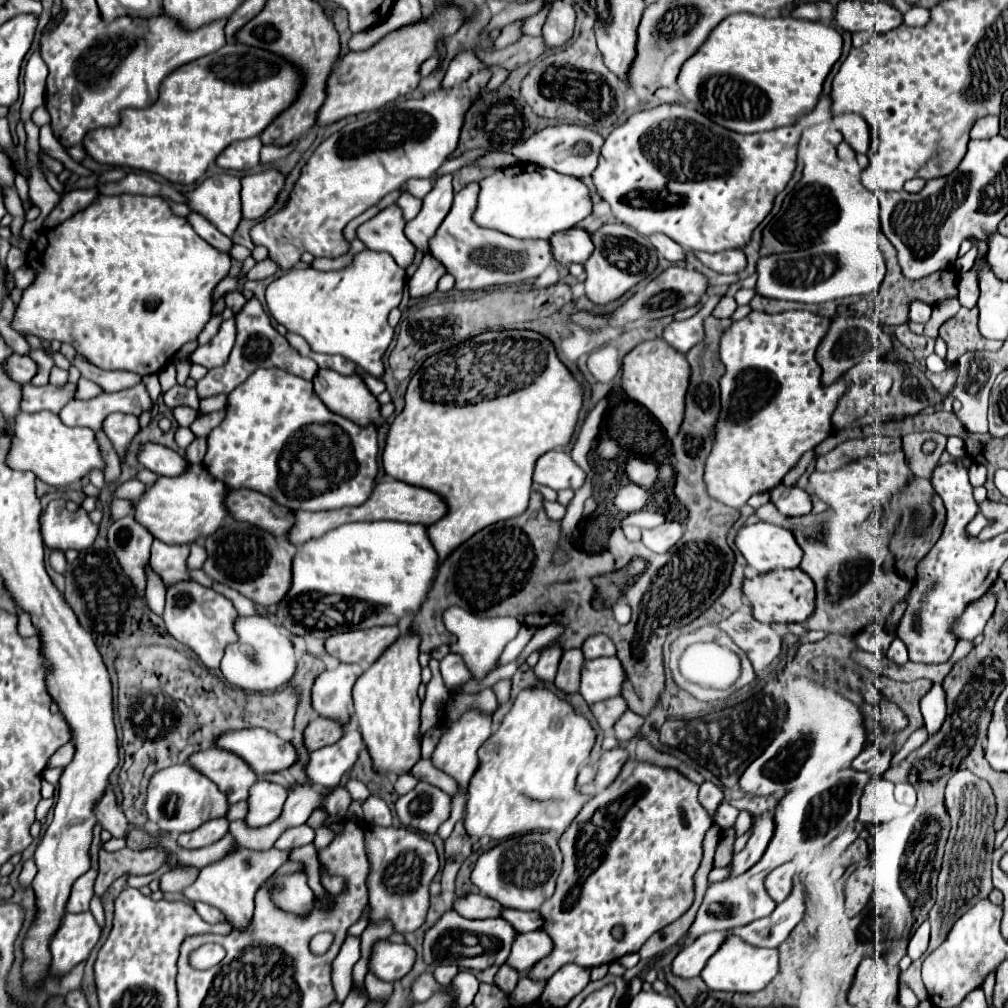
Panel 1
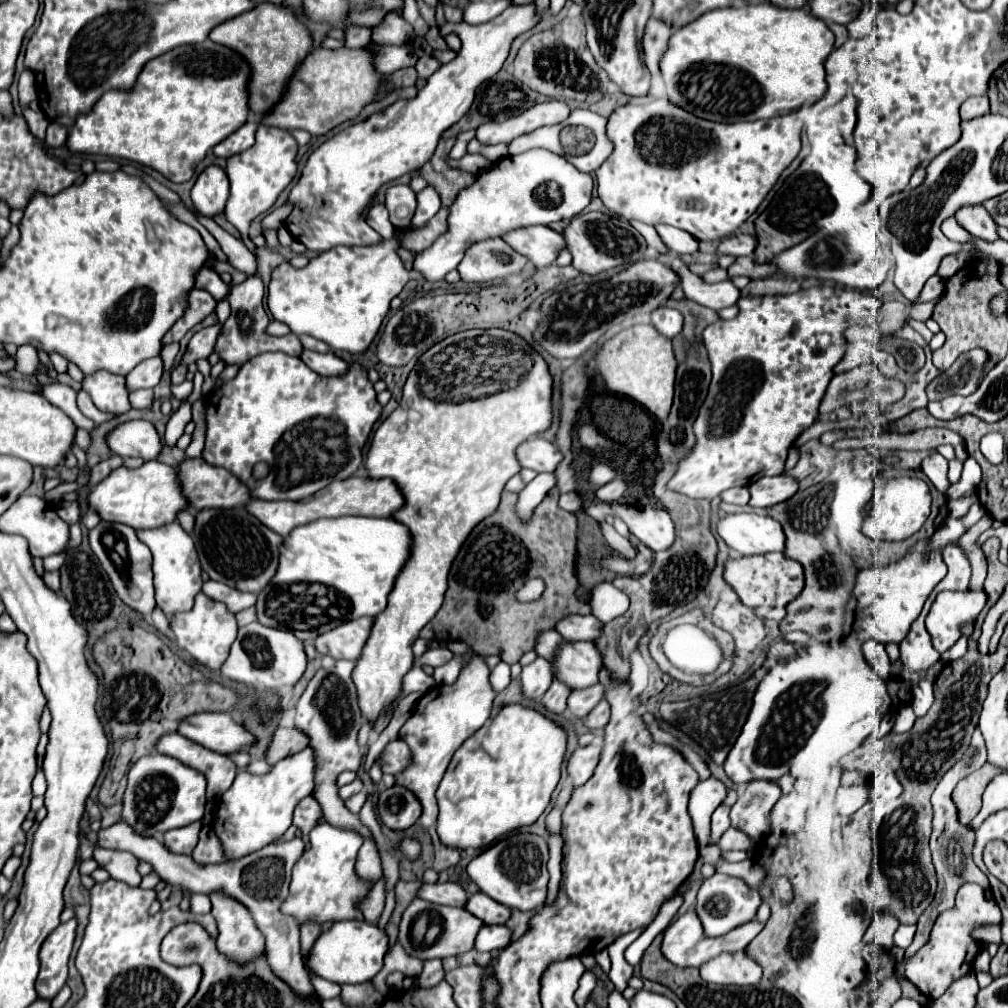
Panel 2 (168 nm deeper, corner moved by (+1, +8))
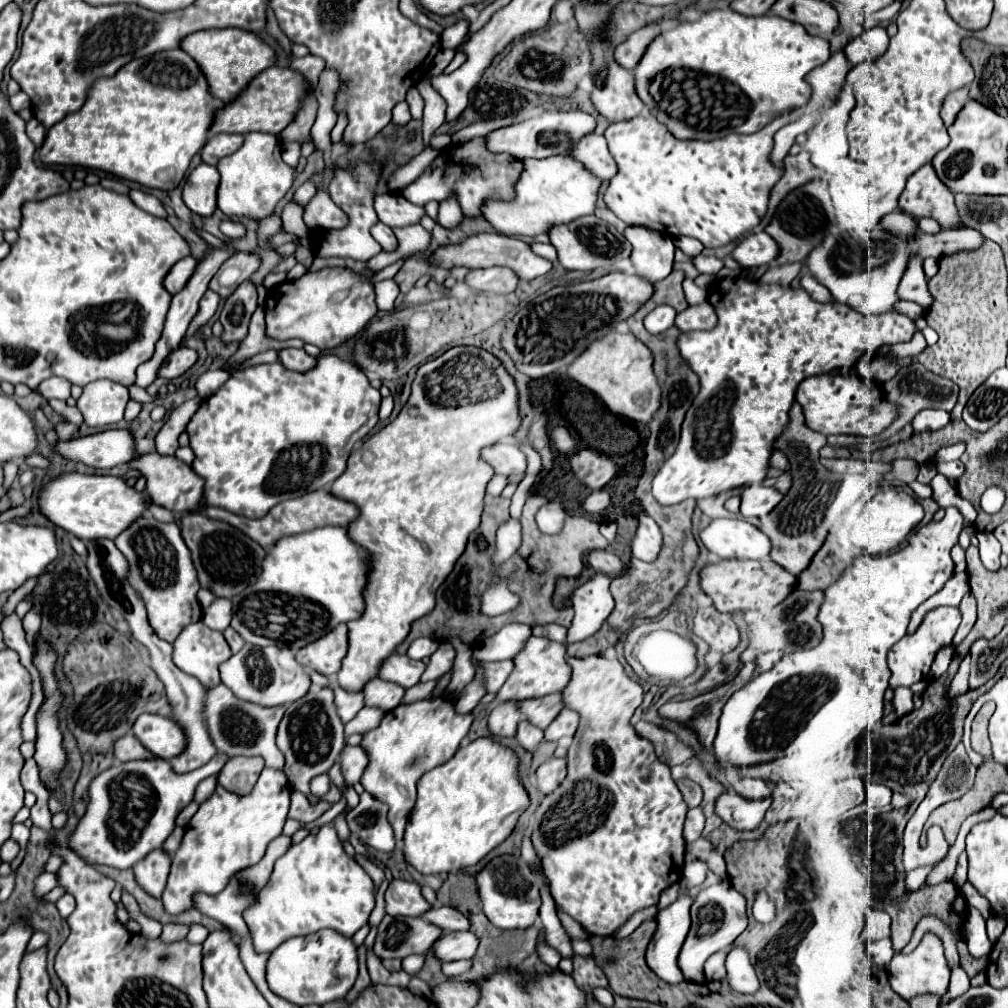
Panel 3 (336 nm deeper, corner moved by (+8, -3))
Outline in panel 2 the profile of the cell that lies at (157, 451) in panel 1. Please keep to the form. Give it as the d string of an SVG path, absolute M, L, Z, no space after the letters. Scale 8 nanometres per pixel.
M129 420L115 426L107 434L107 446L113 454L123 458L155 460L161 452L157 430L147 420Z

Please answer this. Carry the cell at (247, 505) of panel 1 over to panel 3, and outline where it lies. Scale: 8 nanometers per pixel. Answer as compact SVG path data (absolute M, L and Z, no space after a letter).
M150 453L150 455L140 455L136 461L130 461L128 467L138 469L148 479L146 489L156 505L176 513L196 513L204 507L204 479L198 477L194 469L182 463L180 459Z

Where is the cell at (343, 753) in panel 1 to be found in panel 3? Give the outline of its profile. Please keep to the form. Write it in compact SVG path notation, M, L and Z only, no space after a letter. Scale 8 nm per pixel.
M264 769L258 783L248 795L236 795L224 787L218 787L216 793L204 801L198 813L192 817L180 849L172 857L172 869L168 877L168 885L164 889L162 901L170 915L178 915L184 909L192 907L192 895L196 891L204 891L208 895L220 893L228 879L246 869L248 865L258 863L266 847L272 839L282 833L282 827L288 819L288 811L292 819L308 821L312 813L312 805L300 793L292 797L290 807L290 781L282 769Z

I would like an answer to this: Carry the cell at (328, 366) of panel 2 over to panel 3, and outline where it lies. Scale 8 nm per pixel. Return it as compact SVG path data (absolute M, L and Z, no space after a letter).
M282 349L278 355L280 363L290 371L306 373L316 367L316 357L310 357L308 353L304 353L304 349Z

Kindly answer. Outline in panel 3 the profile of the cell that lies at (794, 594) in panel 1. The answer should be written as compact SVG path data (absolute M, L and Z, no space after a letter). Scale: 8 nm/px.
M724 559L720 563L712 563L702 569L700 585L702 591L712 597L714 607L718 611L734 613L734 611L752 611L752 609L772 609L780 605L792 593L796 579L770 559L768 561Z

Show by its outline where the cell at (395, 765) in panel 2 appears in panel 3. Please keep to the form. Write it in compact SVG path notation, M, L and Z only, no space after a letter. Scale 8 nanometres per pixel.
M344 747L344 753L340 753L340 761L342 761L342 771L344 771L344 779L350 785L360 783L370 757L364 751L364 747Z

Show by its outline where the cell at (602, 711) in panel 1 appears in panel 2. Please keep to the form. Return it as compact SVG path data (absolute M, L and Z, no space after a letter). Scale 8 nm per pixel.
M595 684L583 690L571 690L569 698L567 698L567 712L583 718L587 712L591 712L591 708L603 698L603 686Z

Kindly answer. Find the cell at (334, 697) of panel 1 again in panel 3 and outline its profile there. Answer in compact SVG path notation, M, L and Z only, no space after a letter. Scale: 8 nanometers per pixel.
M322 687L308 691L302 699L294 701L280 721L276 745L286 757L284 771L288 773L292 789L312 795L310 781L322 773L328 773L344 749L344 723L334 705L334 691L330 687Z

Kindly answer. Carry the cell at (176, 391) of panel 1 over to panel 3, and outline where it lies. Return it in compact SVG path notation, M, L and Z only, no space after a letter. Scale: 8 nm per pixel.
M178 347L176 351L172 351L168 355L168 361L162 365L158 375L168 381L172 381L176 377L184 375L196 363L196 359L198 359L198 353L194 349L190 349L190 347Z

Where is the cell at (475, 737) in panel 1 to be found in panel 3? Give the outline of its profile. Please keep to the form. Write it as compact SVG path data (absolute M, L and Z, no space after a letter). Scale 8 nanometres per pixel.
M432 697L412 705L398 705L384 717L378 729L364 733L362 747L368 751L370 765L362 775L362 785L370 795L390 807L388 819L392 821L398 843L404 841L406 825L416 805L418 779L458 751L462 739L470 733L472 721L474 715L458 713L452 699Z

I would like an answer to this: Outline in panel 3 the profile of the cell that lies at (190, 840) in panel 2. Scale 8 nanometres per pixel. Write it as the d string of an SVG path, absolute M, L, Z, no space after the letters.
M154 849L142 861L134 865L134 873L138 883L154 897L160 897L172 867L172 855L164 849Z

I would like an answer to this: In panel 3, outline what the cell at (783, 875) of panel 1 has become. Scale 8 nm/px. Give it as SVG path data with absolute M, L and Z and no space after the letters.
M732 947L726 959L728 983L732 989L740 993L754 993L760 987L754 965L750 963L750 955L744 947Z

